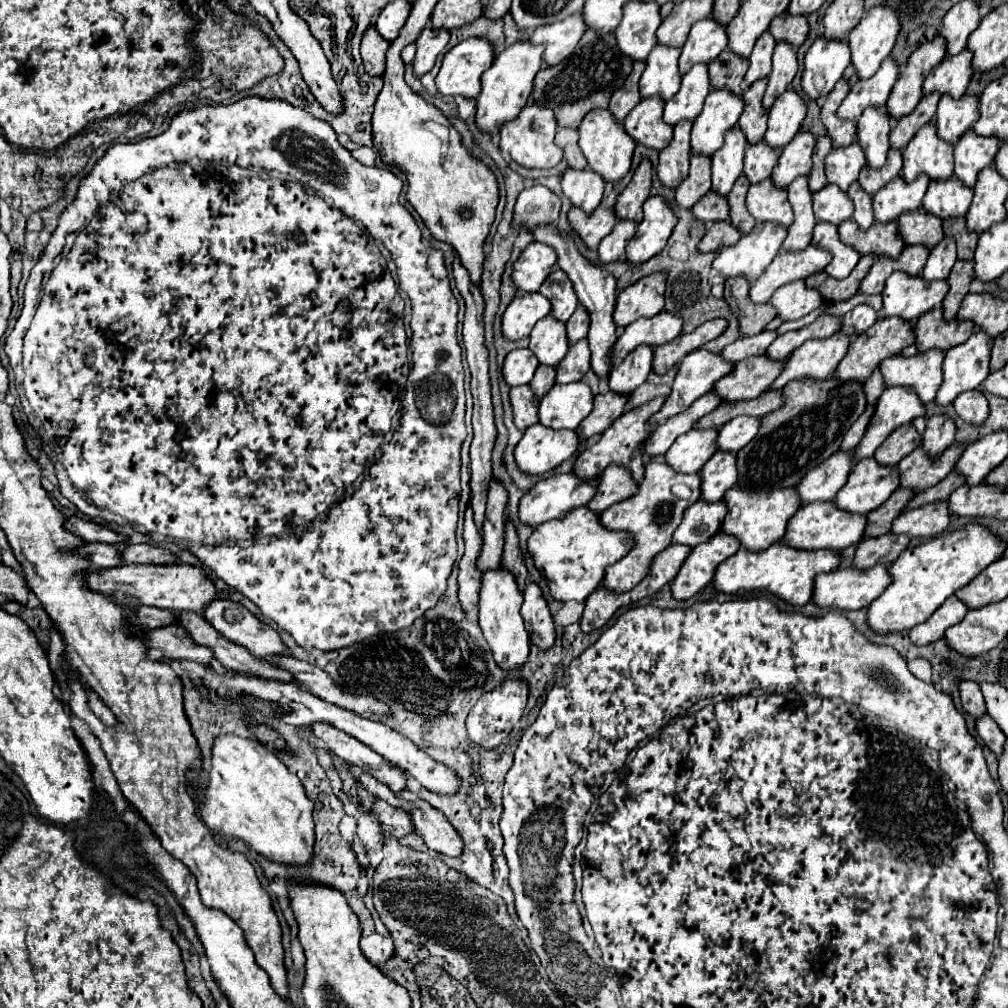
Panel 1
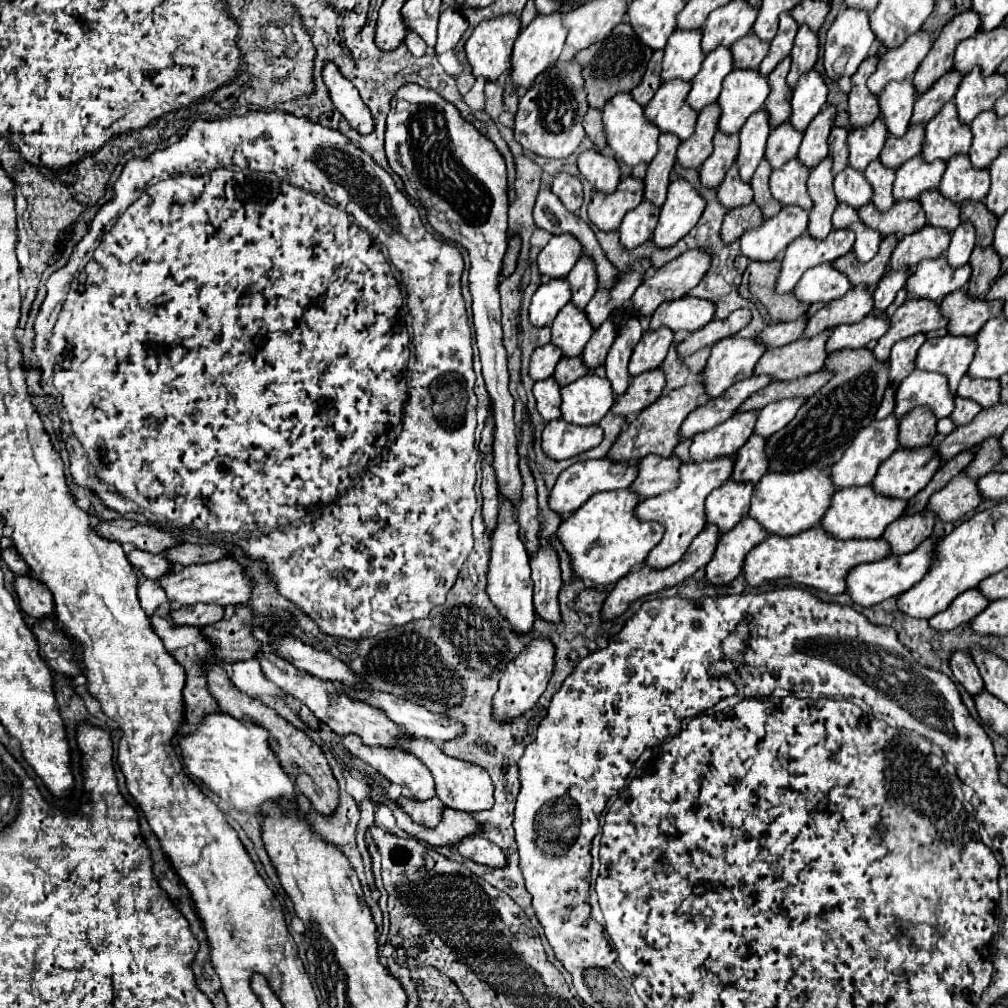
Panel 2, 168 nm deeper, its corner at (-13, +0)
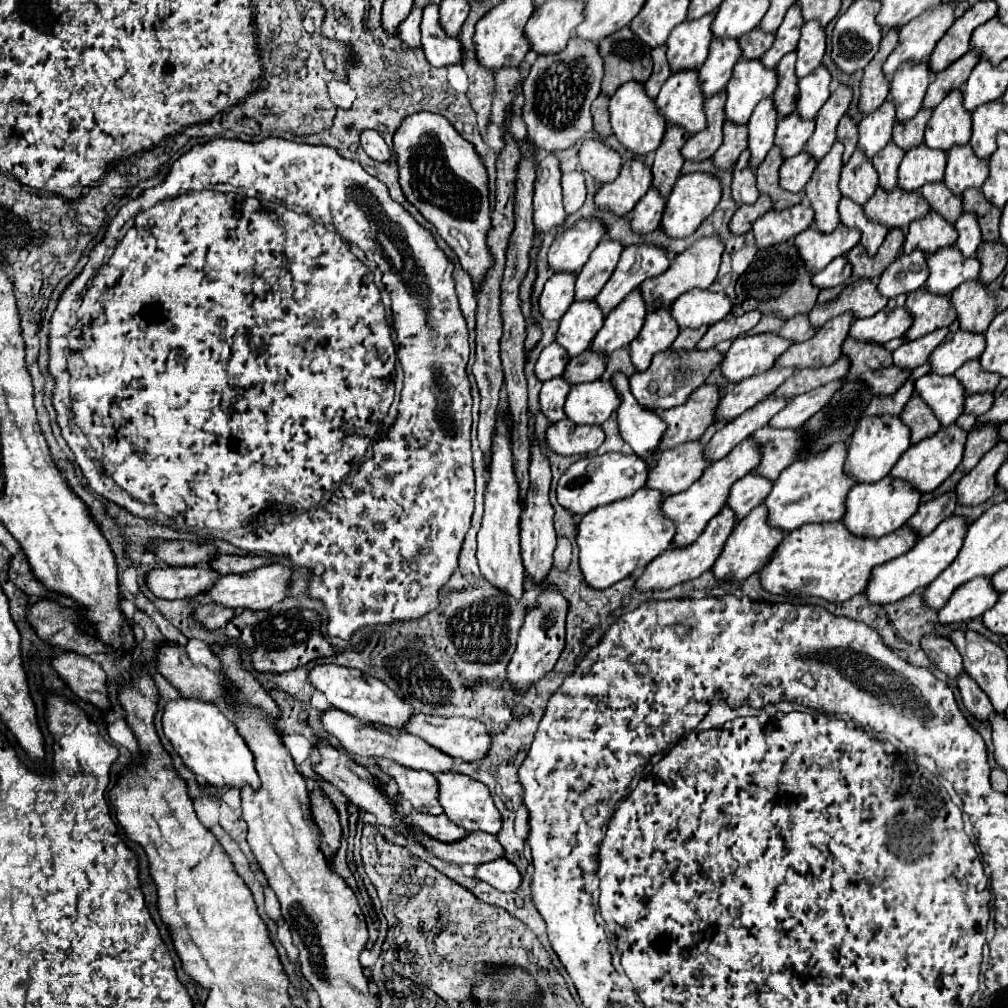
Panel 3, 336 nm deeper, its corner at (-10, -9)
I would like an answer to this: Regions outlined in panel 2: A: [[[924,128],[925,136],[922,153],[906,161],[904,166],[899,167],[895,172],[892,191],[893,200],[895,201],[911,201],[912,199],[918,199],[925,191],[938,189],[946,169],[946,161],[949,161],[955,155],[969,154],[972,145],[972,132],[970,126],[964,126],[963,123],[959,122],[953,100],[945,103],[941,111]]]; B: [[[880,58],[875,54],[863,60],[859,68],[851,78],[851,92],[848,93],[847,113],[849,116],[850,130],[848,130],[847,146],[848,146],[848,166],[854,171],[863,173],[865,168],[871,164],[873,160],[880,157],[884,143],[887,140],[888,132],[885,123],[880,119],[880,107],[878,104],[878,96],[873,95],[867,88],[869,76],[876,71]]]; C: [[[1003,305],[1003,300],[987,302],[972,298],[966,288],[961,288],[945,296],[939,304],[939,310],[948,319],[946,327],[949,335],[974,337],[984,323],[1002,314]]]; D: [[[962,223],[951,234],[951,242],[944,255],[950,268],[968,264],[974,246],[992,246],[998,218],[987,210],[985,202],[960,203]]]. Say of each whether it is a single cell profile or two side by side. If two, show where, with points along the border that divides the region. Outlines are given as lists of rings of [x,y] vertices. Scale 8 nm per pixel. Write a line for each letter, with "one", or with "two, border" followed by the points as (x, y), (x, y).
A: two, border (920, 154), (926, 161), (936, 159), (945, 161)
B: two, border (879, 118), (866, 126), (850, 128)
C: one
D: two, border (963, 221), (972, 224), (975, 232), (975, 245)

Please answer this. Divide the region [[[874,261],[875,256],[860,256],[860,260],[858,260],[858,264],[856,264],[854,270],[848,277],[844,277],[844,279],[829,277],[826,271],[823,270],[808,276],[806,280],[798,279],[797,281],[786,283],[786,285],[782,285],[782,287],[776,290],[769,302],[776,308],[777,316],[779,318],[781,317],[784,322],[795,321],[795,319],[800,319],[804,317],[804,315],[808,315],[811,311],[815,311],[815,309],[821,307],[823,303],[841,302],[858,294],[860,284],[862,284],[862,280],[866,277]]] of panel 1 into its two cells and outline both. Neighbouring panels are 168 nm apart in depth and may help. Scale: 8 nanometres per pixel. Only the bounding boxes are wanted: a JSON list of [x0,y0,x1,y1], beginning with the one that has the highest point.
[[806,255,875,303],[769,279,825,322]]

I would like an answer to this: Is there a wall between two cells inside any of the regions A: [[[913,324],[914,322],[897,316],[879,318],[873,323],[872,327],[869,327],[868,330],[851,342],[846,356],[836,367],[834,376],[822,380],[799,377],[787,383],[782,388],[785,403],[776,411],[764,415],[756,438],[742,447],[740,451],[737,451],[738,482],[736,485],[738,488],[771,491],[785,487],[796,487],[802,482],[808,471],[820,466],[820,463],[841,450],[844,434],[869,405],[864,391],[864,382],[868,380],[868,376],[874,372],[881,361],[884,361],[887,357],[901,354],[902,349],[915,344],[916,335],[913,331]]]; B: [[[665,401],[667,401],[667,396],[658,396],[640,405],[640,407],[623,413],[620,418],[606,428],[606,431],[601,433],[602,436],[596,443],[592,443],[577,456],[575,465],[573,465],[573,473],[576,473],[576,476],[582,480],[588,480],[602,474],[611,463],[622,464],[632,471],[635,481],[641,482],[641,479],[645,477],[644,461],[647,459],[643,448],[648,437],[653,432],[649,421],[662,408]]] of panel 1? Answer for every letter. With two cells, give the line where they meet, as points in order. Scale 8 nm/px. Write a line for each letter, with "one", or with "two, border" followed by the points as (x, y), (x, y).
A: two, border (833, 376), (843, 380), (855, 379), (863, 382)
B: one

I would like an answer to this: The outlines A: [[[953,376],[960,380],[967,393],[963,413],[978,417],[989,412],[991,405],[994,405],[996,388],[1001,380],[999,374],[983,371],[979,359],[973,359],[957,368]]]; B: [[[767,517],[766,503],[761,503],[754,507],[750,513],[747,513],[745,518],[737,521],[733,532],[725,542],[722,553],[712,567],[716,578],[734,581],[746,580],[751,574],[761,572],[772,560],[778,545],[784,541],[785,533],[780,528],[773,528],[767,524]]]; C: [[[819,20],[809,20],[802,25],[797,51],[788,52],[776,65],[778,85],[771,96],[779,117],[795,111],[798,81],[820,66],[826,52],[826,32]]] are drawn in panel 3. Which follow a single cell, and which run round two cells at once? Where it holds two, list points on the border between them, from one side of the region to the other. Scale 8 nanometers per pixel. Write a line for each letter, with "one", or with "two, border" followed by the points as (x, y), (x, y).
A: two, border (995, 392), (983, 391), (967, 395)
B: one
C: two, border (797, 51), (794, 70), (799, 78)

